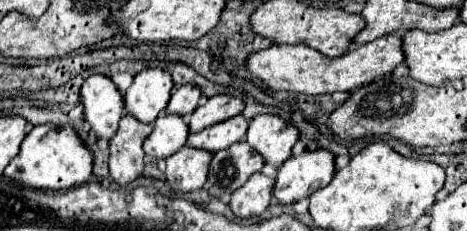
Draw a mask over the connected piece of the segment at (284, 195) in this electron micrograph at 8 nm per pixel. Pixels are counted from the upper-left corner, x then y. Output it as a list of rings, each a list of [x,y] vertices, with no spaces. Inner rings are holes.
[[[328,150],[304,152],[296,158],[288,158],[278,168],[274,196],[280,204],[294,204],[318,188],[330,184],[334,176],[334,156]]]

